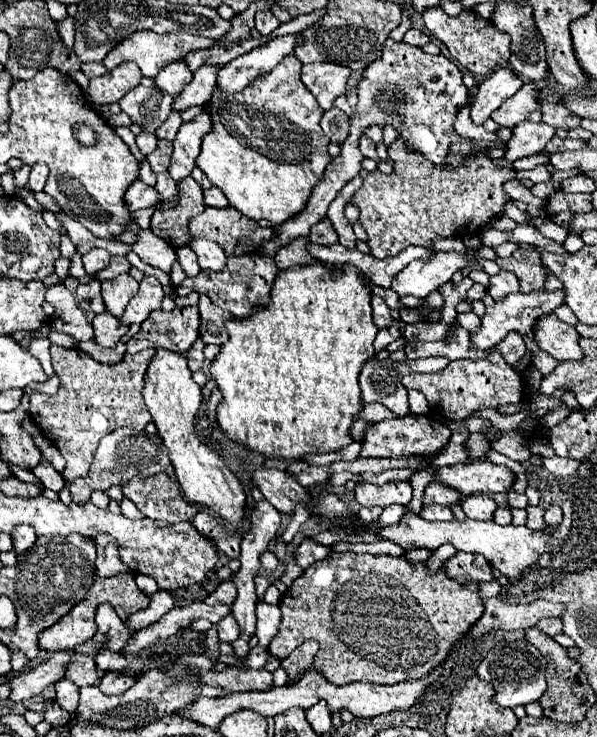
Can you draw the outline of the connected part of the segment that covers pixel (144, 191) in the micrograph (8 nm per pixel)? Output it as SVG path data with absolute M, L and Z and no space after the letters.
M136 179L130 189L124 193L124 203L130 211L146 209L156 203L156 189L150 185L144 185L140 179Z

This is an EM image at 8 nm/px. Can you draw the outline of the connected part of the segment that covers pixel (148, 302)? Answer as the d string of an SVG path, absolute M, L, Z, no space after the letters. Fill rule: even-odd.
M144 277L140 281L138 293L128 301L124 315L120 317L120 323L132 325L132 323L142 323L152 311L162 307L164 299L164 289L156 277Z

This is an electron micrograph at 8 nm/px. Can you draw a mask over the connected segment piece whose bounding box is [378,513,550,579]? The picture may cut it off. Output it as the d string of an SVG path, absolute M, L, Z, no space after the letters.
M412 513L404 515L398 525L380 529L378 537L394 541L404 549L416 549L416 547L438 549L440 545L450 543L456 547L456 551L484 555L492 563L492 567L496 567L508 579L518 577L526 567L534 565L542 553L550 551L550 535L546 531L532 531L528 527L514 527L514 525L502 527L494 521L484 523L484 521L472 521L472 519L466 519L464 523L458 523L458 521L434 523L434 521L424 521Z

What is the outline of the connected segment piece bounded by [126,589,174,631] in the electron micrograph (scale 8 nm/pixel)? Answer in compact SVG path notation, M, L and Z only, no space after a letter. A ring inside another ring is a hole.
M160 589L160 591L156 591L154 595L150 595L150 605L148 605L148 609L134 613L134 615L126 621L126 625L128 625L132 631L140 631L142 627L148 627L148 625L156 623L156 621L158 621L162 615L166 615L172 607L174 607L174 595Z

